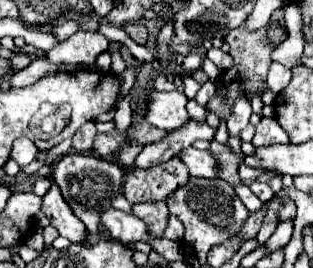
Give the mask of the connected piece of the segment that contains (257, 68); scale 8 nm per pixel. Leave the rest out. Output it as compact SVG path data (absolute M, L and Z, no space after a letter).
M270 25L258 29L258 31L252 31L248 33L244 27L238 27L234 31L230 31L226 35L226 43L230 45L230 55L234 59L234 67L230 67L228 71L224 71L224 77L222 77L222 85L224 85L224 95L226 95L226 101L222 101L220 97L212 97L208 101L208 109L212 113L216 113L220 119L228 119L230 113L232 113L232 105L234 105L234 99L236 97L246 97L250 99L252 95L262 95L266 91L266 73L268 73L268 67L270 67L270 53L274 51L274 47L266 45L264 43L264 37L266 37L266 31L268 31Z

